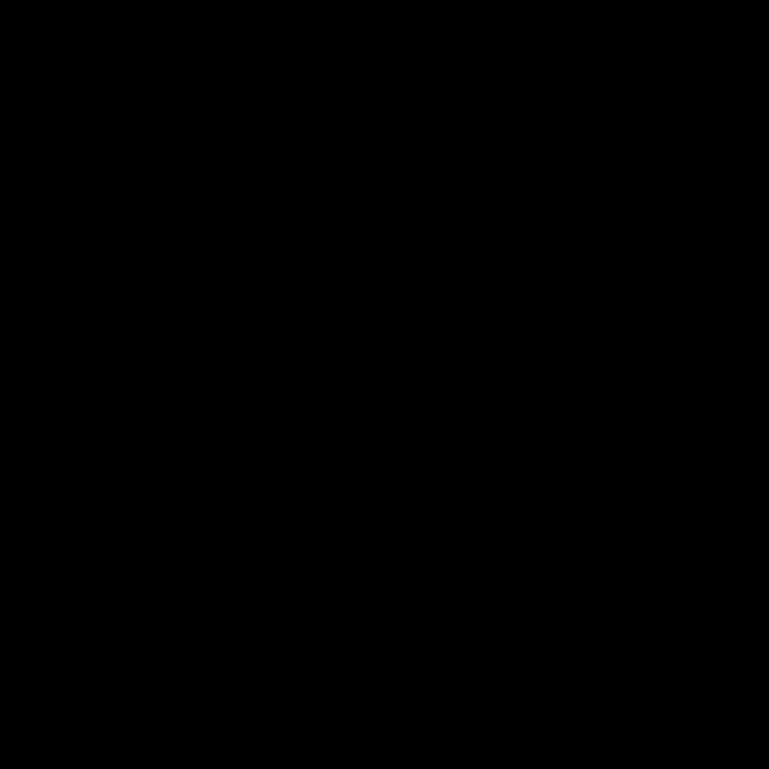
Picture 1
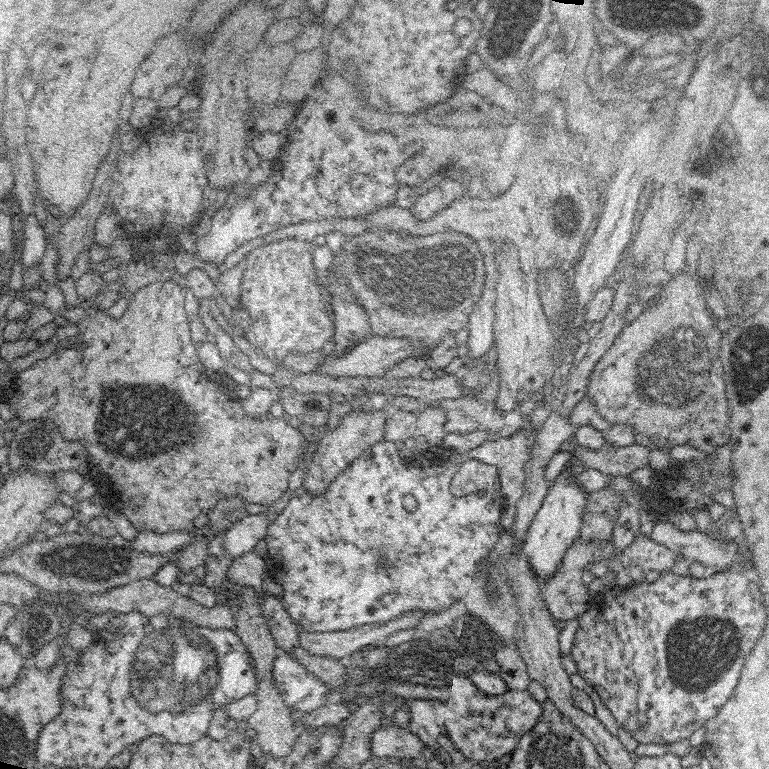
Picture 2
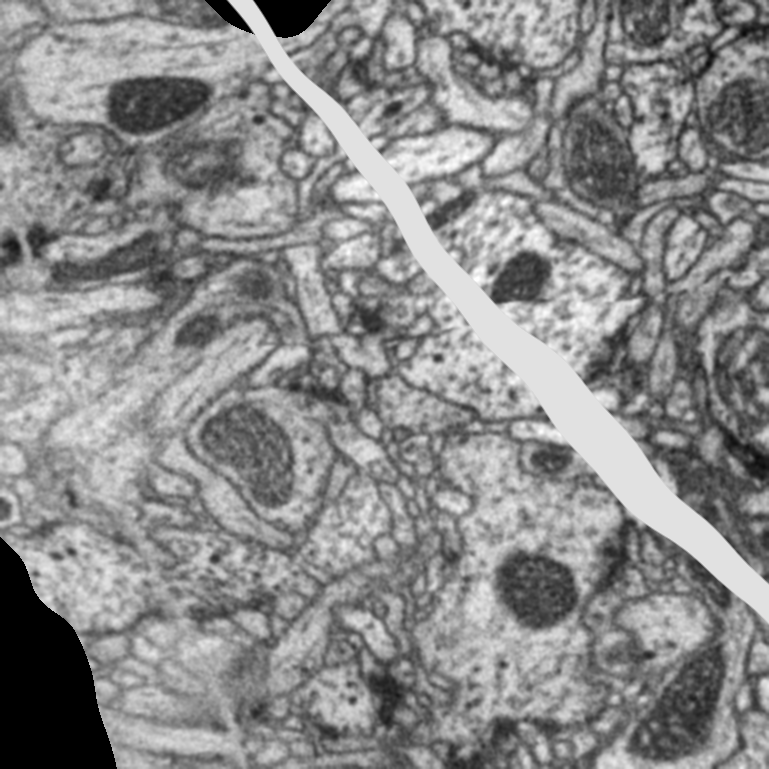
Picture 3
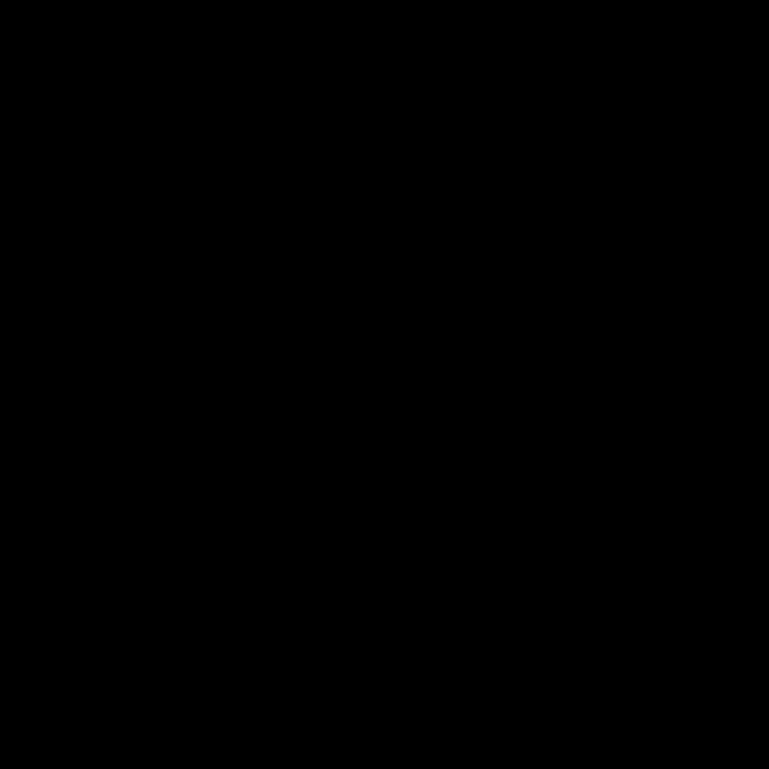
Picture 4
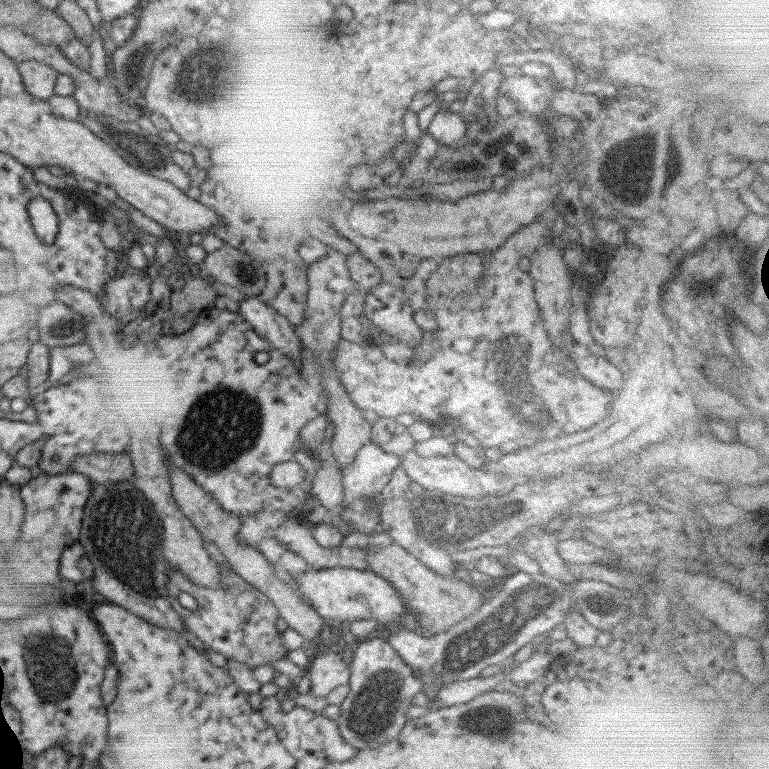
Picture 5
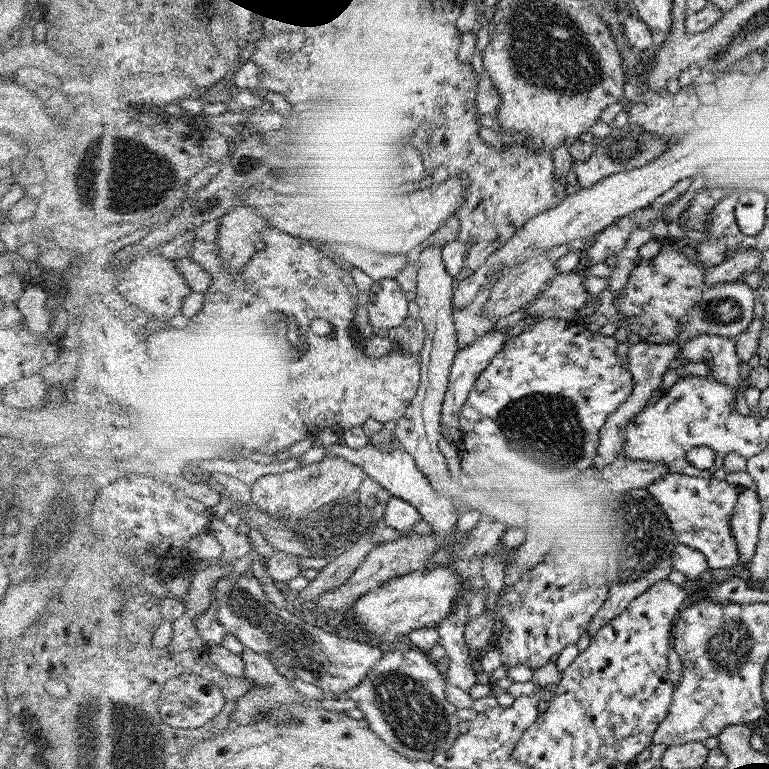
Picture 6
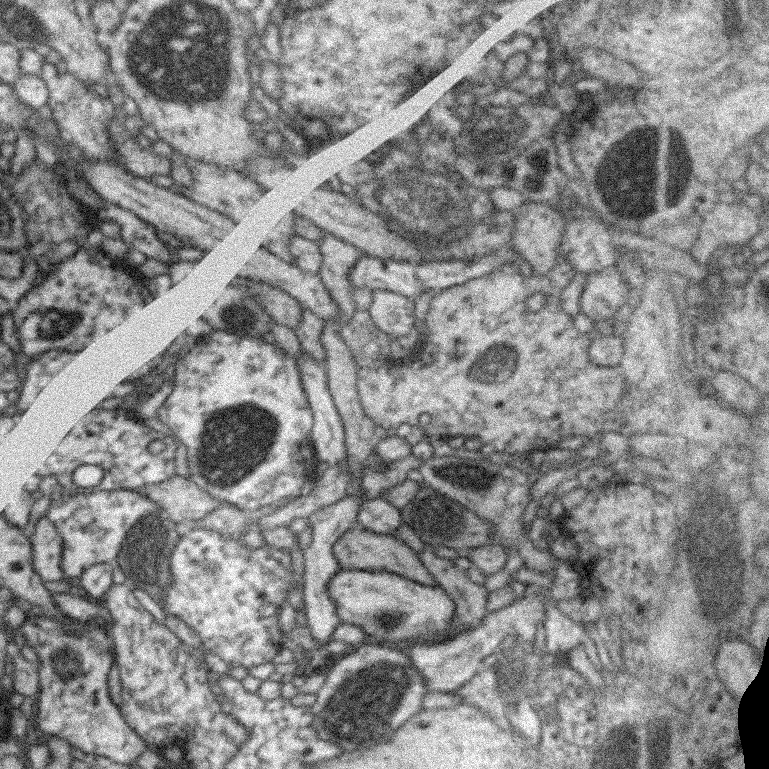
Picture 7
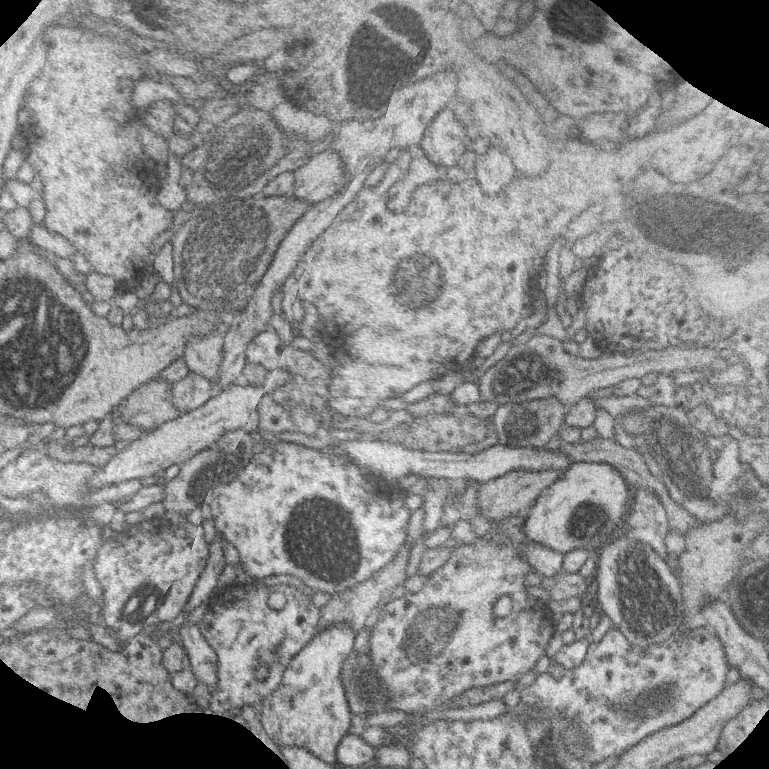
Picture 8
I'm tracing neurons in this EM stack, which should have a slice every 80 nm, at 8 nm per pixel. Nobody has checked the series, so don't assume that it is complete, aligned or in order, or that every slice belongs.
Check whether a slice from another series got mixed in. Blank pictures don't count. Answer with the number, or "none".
none

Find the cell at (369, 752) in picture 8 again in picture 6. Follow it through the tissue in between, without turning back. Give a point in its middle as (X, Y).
(688, 561)

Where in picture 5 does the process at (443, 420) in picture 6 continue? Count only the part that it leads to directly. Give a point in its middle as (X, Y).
(276, 330)

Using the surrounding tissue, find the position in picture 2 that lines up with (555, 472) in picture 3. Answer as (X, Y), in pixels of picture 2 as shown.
(216, 511)

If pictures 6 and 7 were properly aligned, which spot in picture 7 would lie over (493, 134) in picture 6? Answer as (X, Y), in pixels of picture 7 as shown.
(244, 141)

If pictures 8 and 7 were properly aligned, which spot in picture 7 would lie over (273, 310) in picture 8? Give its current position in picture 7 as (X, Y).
(419, 292)

